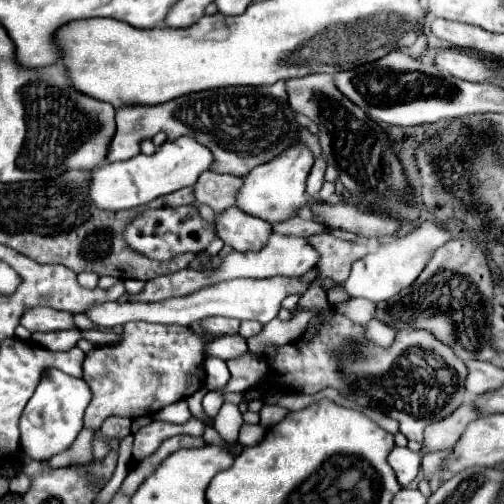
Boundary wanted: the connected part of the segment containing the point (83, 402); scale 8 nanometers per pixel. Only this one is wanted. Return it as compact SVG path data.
M47 370L21 416L23 454L35 460L47 460L49 456L67 450L83 428L83 414L89 402L91 390L85 380L67 376L59 370Z

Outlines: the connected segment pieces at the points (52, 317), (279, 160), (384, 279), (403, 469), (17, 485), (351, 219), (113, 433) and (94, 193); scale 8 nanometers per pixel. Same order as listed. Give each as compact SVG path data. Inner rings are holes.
M31 308L23 314L21 326L29 332L57 332L57 330L73 330L77 328L73 314L55 310L55 308Z
M301 142L293 144L281 156L273 158L267 164L257 166L243 178L243 186L239 188L239 192L235 196L237 208L251 214L251 216L263 218L271 224L293 218L307 206L305 186L307 186L307 176L309 176L311 166L313 166L313 156L311 156L309 148Z
M423 222L417 230L409 232L403 238L393 238L387 244L381 244L375 252L369 252L365 258L357 260L351 268L351 274L345 282L335 282L335 280L321 280L321 288L323 292L341 288L343 292L347 292L351 298L367 298L371 302L381 302L381 300L389 300L391 296L395 296L397 292L401 292L403 288L411 286L415 282L415 278L423 272L427 260L433 256L433 252L443 246L447 240L451 240L451 232L437 226L435 222Z
M395 446L395 448L389 452L387 462L389 462L391 468L395 470L399 484L401 484L401 486L407 486L409 482L415 480L417 472L419 472L421 456L419 456L417 452L411 452L409 448L399 448L399 446Z
M17 474L17 476L13 476L11 480L9 480L9 490L11 490L11 494L17 494L17 496L23 496L23 494L27 494L29 492L29 488L31 488L31 478L27 476L27 474Z
M317 202L311 206L311 216L325 222L329 228L353 234L357 240L387 238L399 230L399 220L377 216L375 212L349 206L349 204L325 204Z
M107 418L101 424L101 434L113 440L123 440L125 436L131 434L131 420L129 418Z
M181 136L175 142L165 142L153 156L139 154L131 160L109 162L105 166L95 168L89 178L87 196L99 210L117 212L117 210L137 208L137 206L149 204L151 200L159 196L171 194L179 188L193 186L199 174L209 170L211 162L213 162L213 156L211 152L207 152L203 144L197 144L195 138Z

